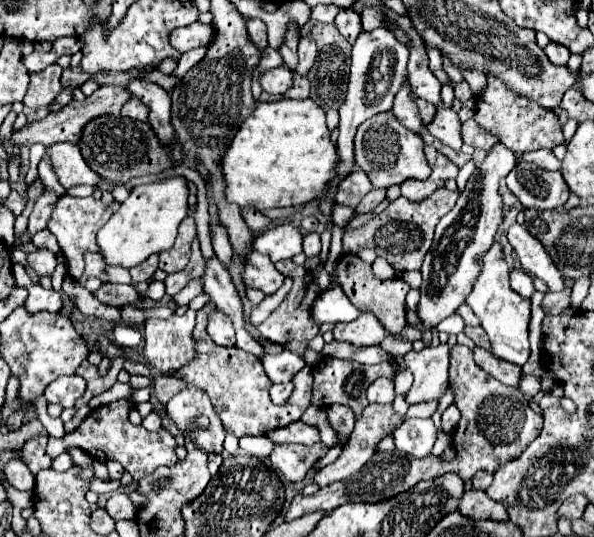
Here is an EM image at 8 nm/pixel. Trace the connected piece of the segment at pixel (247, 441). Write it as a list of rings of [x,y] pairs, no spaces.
[[[242,437],[240,439],[240,451],[248,453],[248,455],[268,457],[270,447],[274,447],[274,443],[268,437]]]

